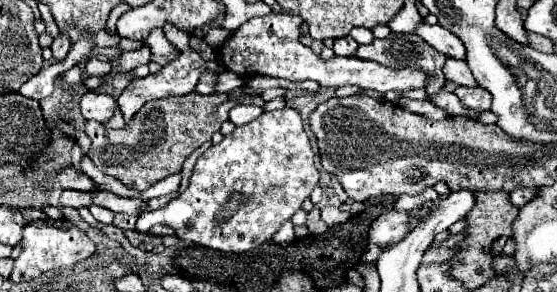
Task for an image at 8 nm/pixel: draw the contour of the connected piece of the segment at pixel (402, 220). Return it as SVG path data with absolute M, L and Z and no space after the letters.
M385 212L379 218L371 222L369 228L369 242L373 244L387 244L387 242L397 242L409 232L409 216L407 212Z

